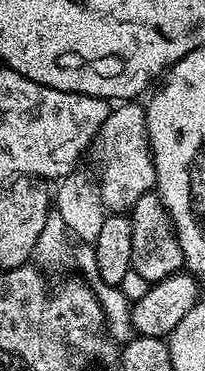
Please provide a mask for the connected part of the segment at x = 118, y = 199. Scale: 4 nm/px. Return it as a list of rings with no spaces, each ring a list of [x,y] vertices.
[[[121,102],[116,105],[110,111],[109,117],[107,118],[107,122],[103,122],[103,126],[97,132],[97,138],[95,141],[95,149],[97,148],[97,164],[101,167],[101,172],[99,171],[99,187],[101,190],[101,197],[103,198],[103,202],[105,203],[106,209],[110,213],[128,213],[130,209],[132,209],[133,204],[135,202],[139,202],[139,198],[144,192],[152,192],[154,191],[155,185],[157,183],[157,171],[155,170],[155,166],[153,165],[153,152],[149,148],[149,131],[147,130],[147,118],[145,117],[145,109],[146,105],[144,103],[137,104],[141,102]]]

